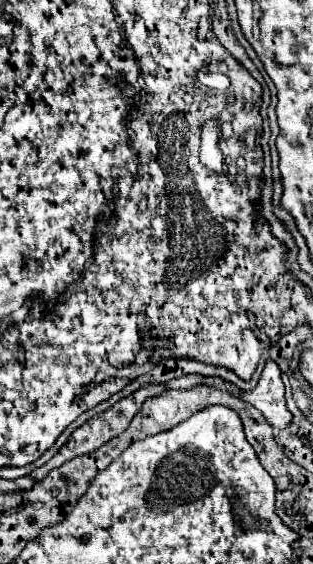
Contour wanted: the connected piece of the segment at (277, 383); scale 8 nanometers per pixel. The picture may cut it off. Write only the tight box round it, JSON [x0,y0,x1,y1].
[235,361,293,429]

